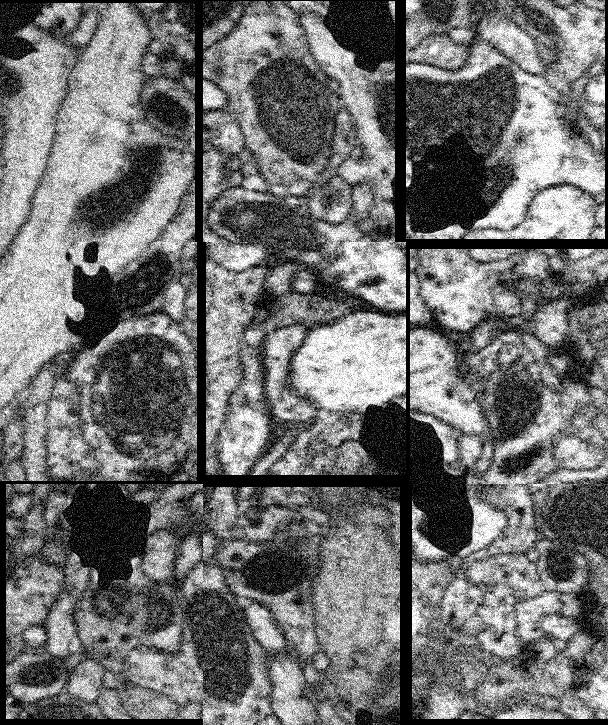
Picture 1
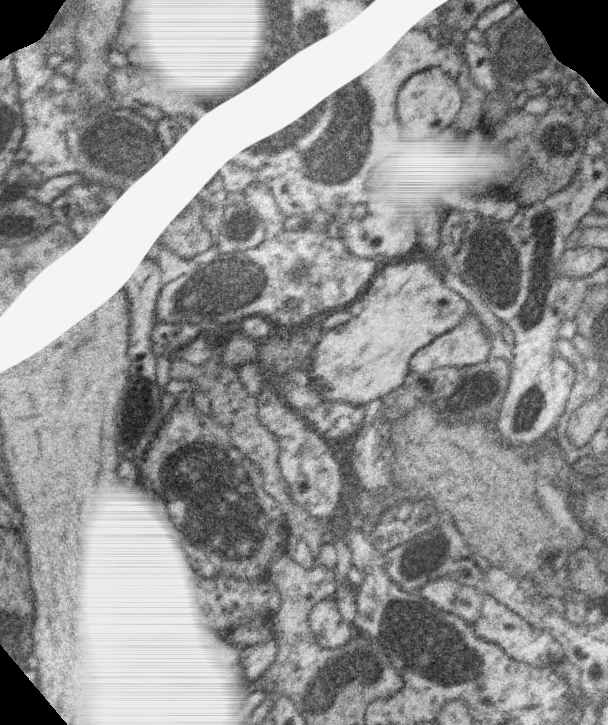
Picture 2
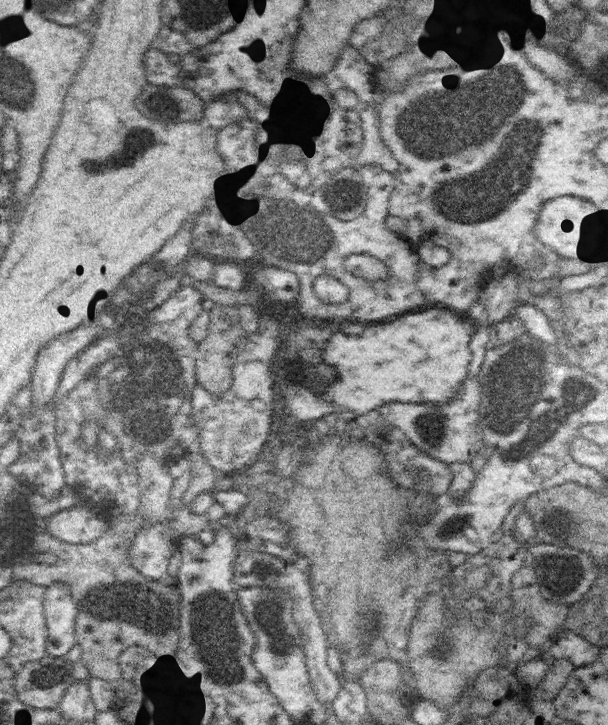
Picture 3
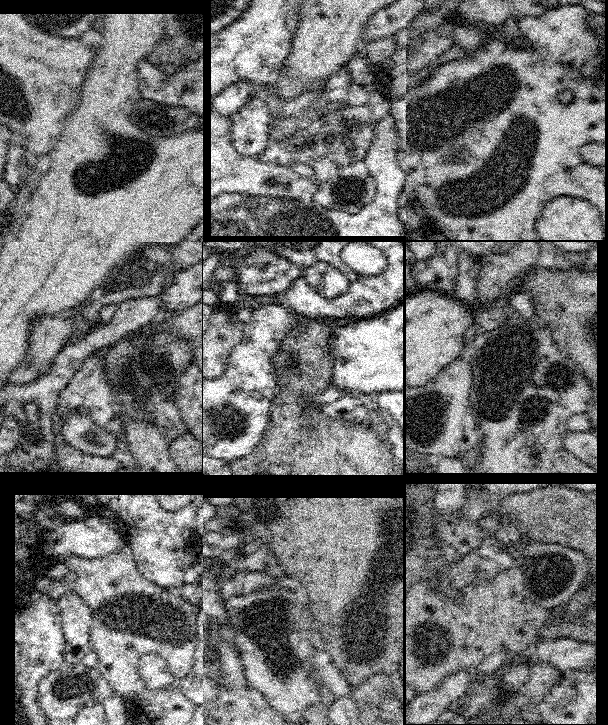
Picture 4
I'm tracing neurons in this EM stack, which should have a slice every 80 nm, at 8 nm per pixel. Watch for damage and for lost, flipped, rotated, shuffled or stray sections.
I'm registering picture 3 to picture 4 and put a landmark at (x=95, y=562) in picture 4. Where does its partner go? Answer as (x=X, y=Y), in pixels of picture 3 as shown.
(x=80, y=550)

